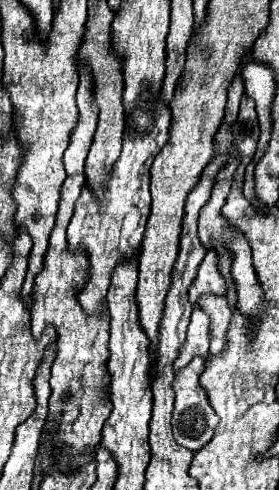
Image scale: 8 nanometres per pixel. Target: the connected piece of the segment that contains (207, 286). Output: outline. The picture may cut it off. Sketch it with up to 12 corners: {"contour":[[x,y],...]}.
{"contour":[[210,249],[190,285],[190,303],[202,293],[226,293],[218,255]]}

